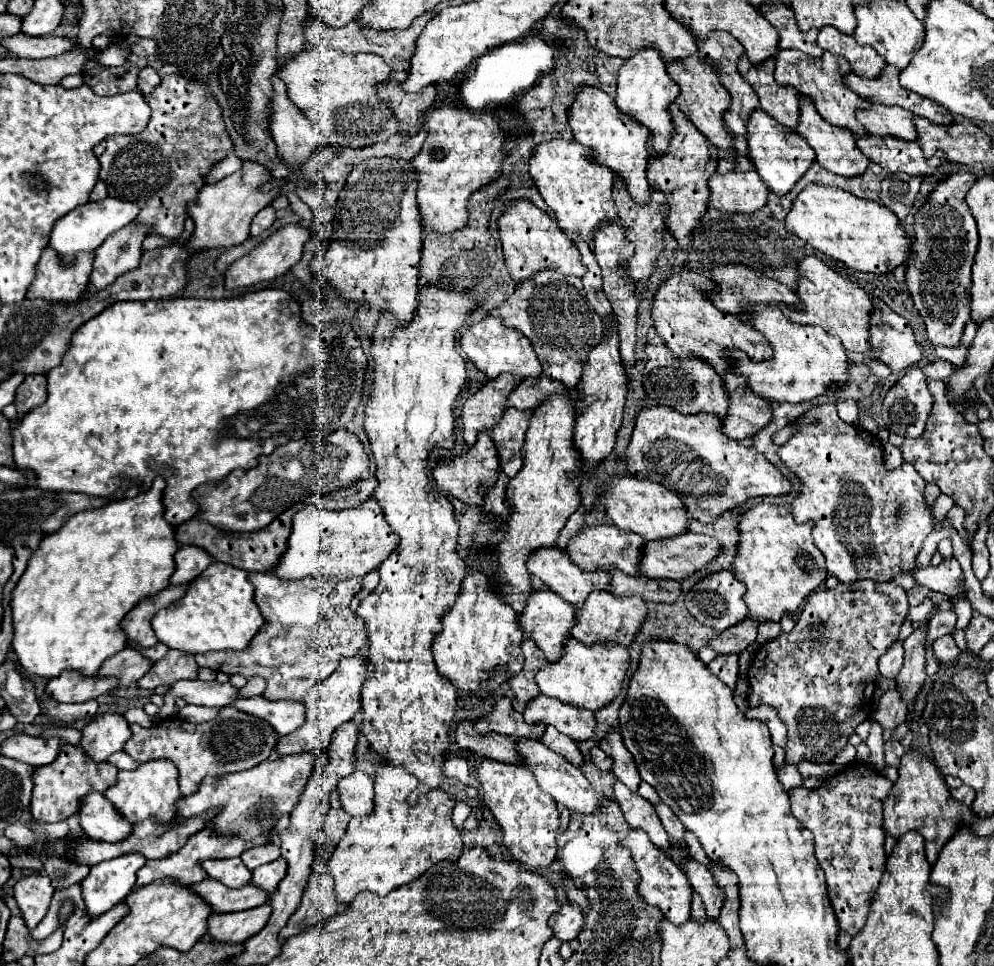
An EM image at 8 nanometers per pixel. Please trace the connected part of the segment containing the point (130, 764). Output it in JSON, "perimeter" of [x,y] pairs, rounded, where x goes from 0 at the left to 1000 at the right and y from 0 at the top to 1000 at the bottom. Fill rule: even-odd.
{"perimeter":[[[116,778],[114,783],[110,783],[108,789],[114,791],[114,793],[118,793],[120,797],[134,797],[134,795],[140,793],[140,791],[138,791],[130,781],[126,781],[126,778]]]}

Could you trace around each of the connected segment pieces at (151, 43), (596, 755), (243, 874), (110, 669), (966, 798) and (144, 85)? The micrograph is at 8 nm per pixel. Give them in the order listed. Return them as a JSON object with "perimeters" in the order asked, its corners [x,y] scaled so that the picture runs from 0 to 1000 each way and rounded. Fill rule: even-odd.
{"perimeters":[[[[142,39],[138,46],[132,48],[132,56],[138,58],[158,58],[158,43],[152,39]]],[[[599,772],[599,774],[595,774],[595,789],[603,795],[603,797],[615,797],[615,785],[603,774],[603,772]]],[[[242,888],[206,890],[202,896],[210,909],[224,913],[228,919],[244,919],[253,911],[253,901],[242,892]]],[[[126,671],[114,681],[110,681],[104,689],[100,700],[114,700],[120,704],[118,712],[136,708],[142,700],[146,700],[152,692],[152,685],[140,677],[136,671]]],[[[971,812],[965,814],[965,816],[959,816],[959,818],[957,818],[957,824],[959,824],[961,828],[973,832],[973,834],[977,834],[979,828],[981,828],[981,820],[979,820],[979,816],[977,816],[977,814],[971,814]]],[[[148,68],[148,70],[144,70],[142,75],[140,75],[140,83],[138,83],[138,93],[144,97],[144,99],[148,99],[148,97],[152,97],[156,91],[158,91],[158,87],[160,87],[160,77],[152,70],[152,68]]]]}

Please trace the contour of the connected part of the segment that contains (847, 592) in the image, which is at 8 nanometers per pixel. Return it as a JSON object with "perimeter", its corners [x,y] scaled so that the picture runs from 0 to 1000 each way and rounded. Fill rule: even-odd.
{"perimeter":[[[862,600],[844,605],[840,611],[820,611],[810,623],[806,638],[802,638],[800,650],[794,656],[786,654],[780,663],[762,673],[752,696],[756,708],[752,727],[754,731],[772,729],[782,735],[784,743],[792,752],[790,787],[794,791],[802,791],[806,787],[836,789],[848,776],[862,749],[876,741],[878,718],[882,712],[880,706],[884,700],[882,683],[904,658],[912,631],[912,615],[900,602]]]}

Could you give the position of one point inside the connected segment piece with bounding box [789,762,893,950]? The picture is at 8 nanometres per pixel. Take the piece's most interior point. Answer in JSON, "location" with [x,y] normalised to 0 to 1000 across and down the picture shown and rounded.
{"location":[849,842]}

